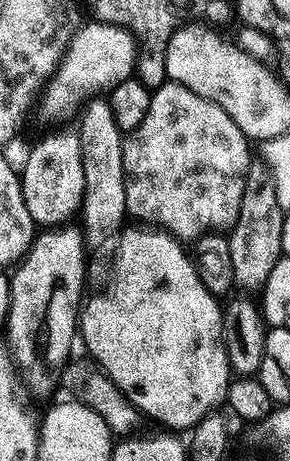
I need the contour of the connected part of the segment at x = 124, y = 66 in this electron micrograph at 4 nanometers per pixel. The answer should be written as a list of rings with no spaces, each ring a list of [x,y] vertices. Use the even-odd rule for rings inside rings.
[[[91,20],[88,26],[87,23],[80,25],[69,44],[62,65],[45,87],[45,102],[47,98],[48,108],[67,110],[70,106],[78,107],[90,96],[99,96],[111,91],[117,84],[121,84],[121,80],[132,77],[136,73],[140,55],[139,42],[124,26],[114,26],[98,20]]]

